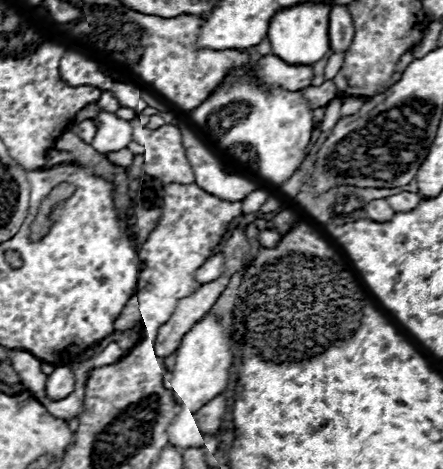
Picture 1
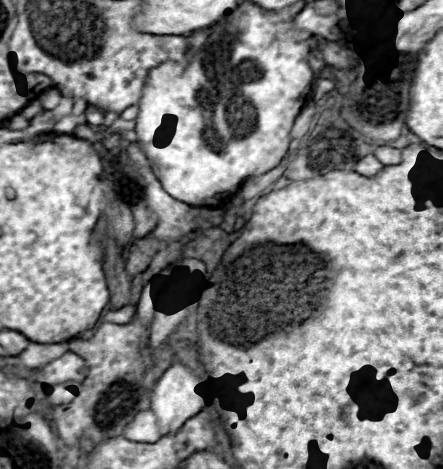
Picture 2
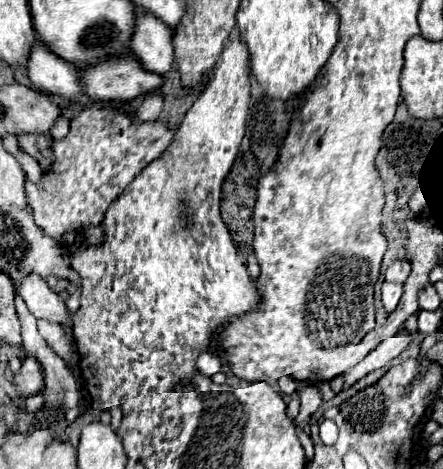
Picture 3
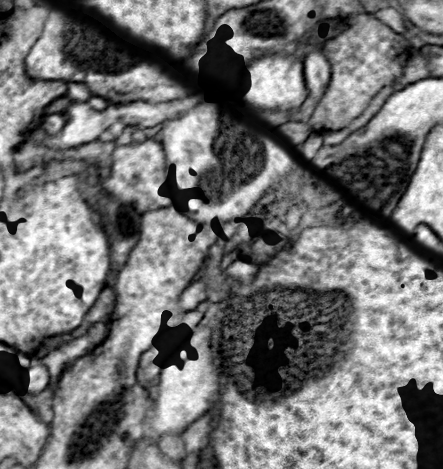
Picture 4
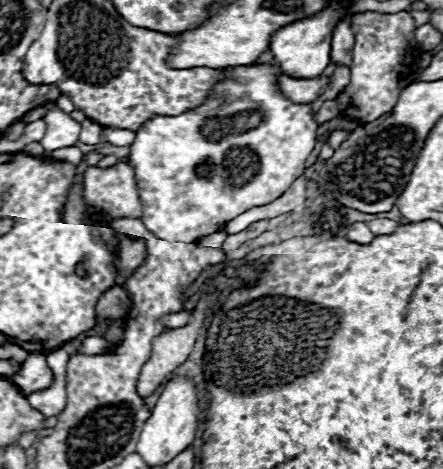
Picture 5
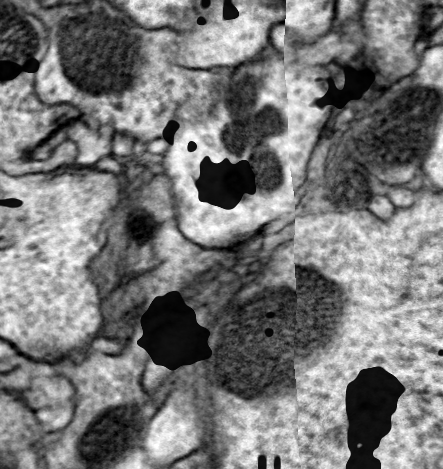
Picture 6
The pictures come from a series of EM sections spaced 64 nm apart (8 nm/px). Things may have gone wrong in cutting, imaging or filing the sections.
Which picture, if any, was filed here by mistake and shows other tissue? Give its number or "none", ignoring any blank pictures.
3

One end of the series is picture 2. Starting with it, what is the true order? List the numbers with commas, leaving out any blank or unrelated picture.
2, 6, 5, 1, 4

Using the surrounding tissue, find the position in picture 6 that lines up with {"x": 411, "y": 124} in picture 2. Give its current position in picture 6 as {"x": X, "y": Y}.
{"x": 426, "y": 165}

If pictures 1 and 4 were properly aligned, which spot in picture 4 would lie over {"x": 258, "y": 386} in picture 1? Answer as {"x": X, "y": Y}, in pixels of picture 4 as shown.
{"x": 235, "y": 416}

